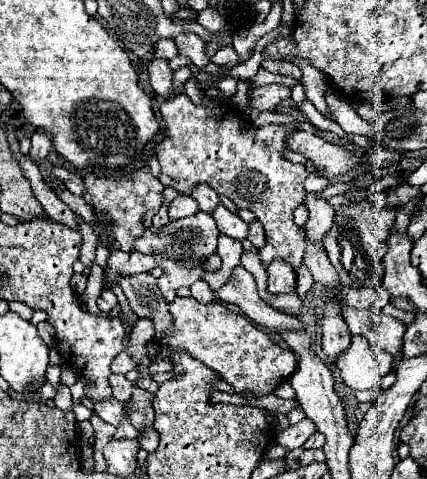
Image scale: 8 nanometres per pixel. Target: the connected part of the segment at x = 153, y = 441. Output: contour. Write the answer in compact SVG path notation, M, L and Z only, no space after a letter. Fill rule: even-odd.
M147 427L139 433L139 443L141 443L141 449L145 449L147 453L153 453L159 445L159 433L153 427Z

